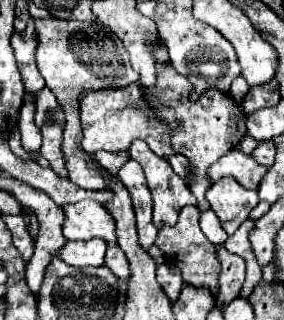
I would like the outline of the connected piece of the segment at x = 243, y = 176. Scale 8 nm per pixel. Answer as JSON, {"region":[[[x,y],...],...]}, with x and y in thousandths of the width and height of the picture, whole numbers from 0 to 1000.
{"region":[[[831,463],[817,475],[803,475],[803,488],[789,488],[789,500],[768,500],[761,513],[746,513],[746,563],[817,550],[859,588],[880,588],[880,594],[908,594],[915,563],[930,556],[930,538],[944,538],[937,519],[908,513],[894,500],[894,488],[859,481]]]}

